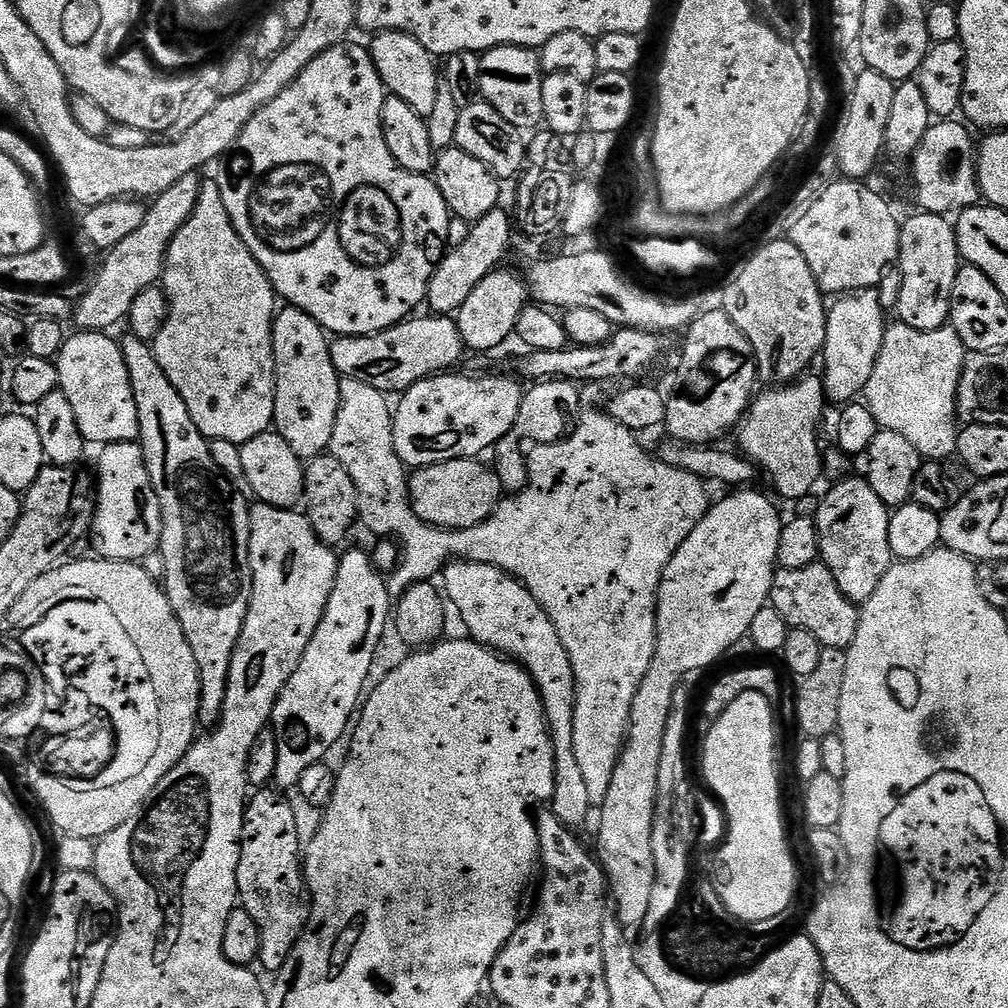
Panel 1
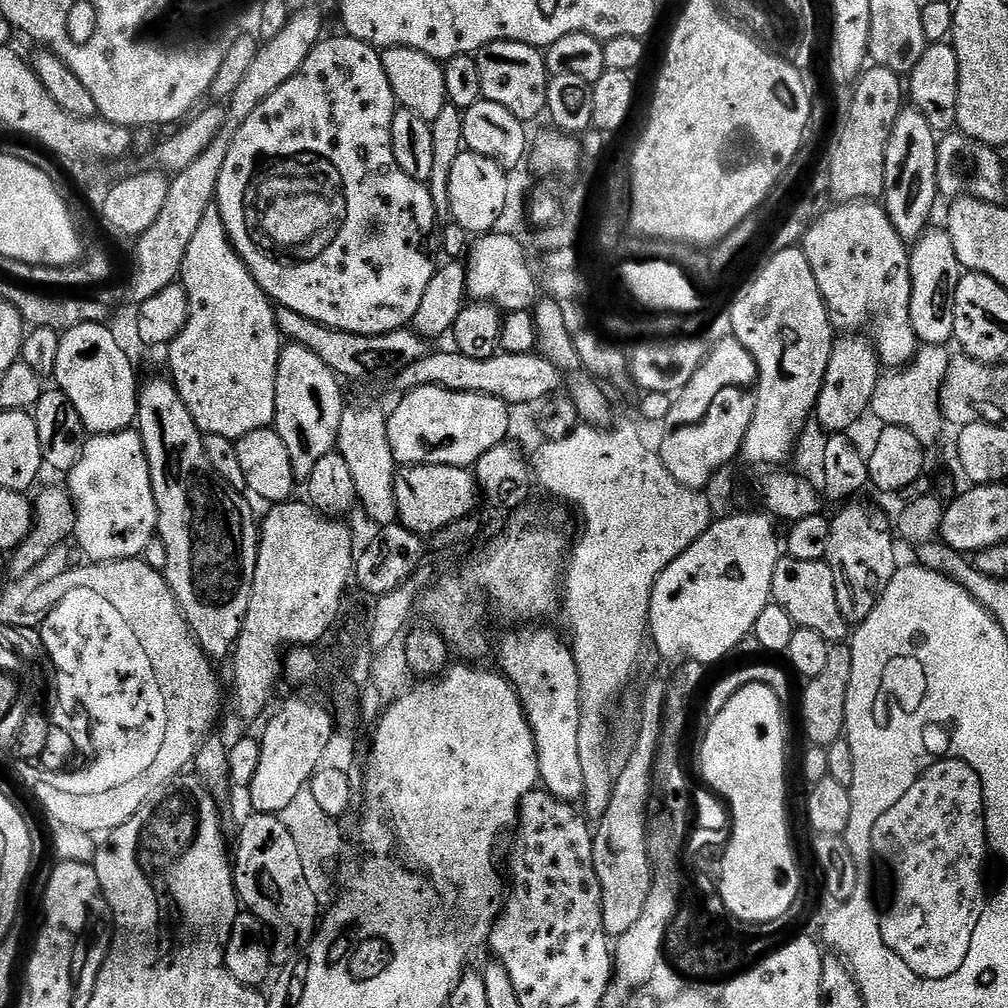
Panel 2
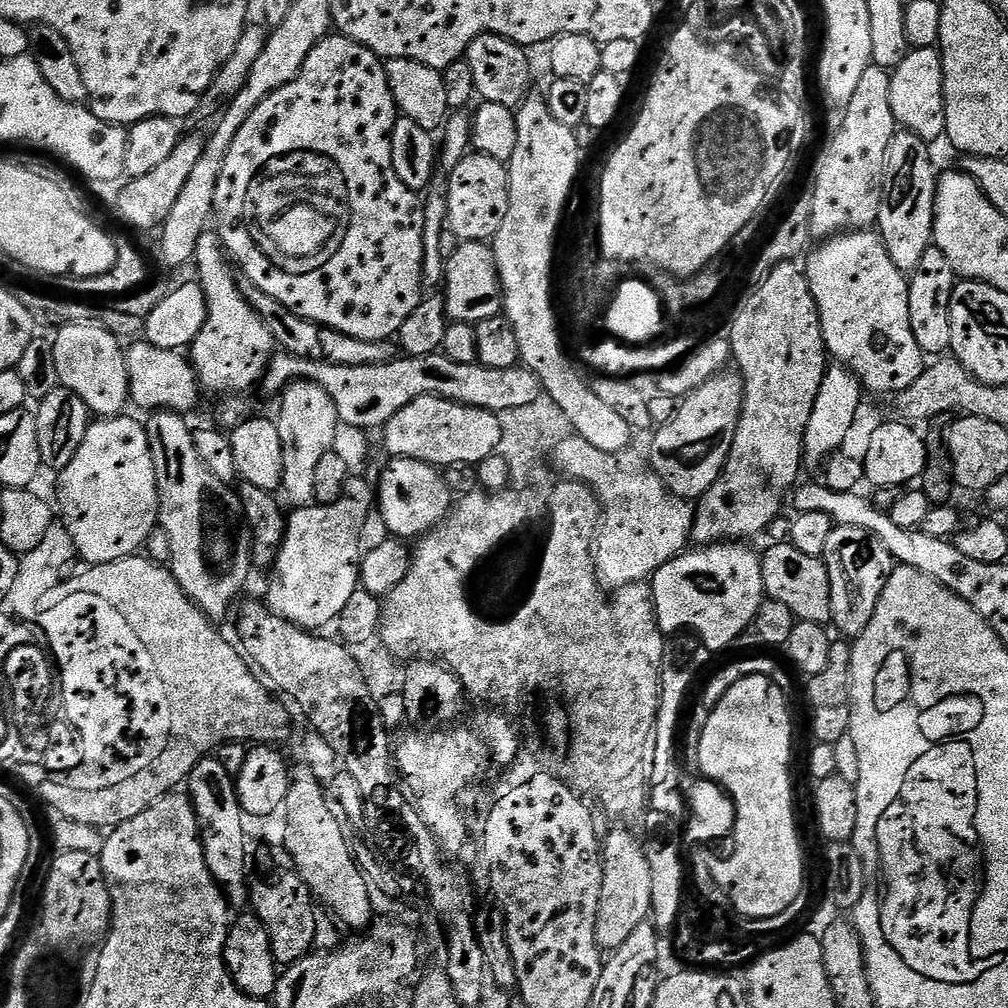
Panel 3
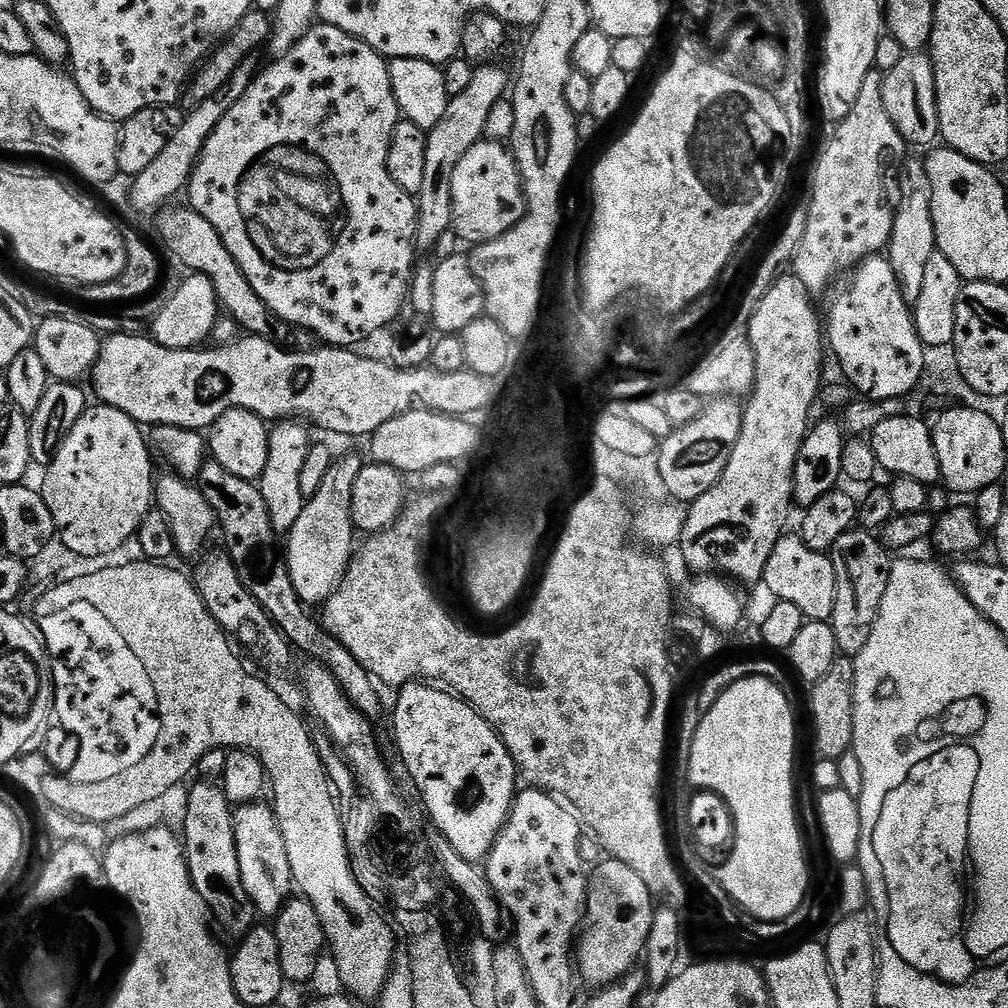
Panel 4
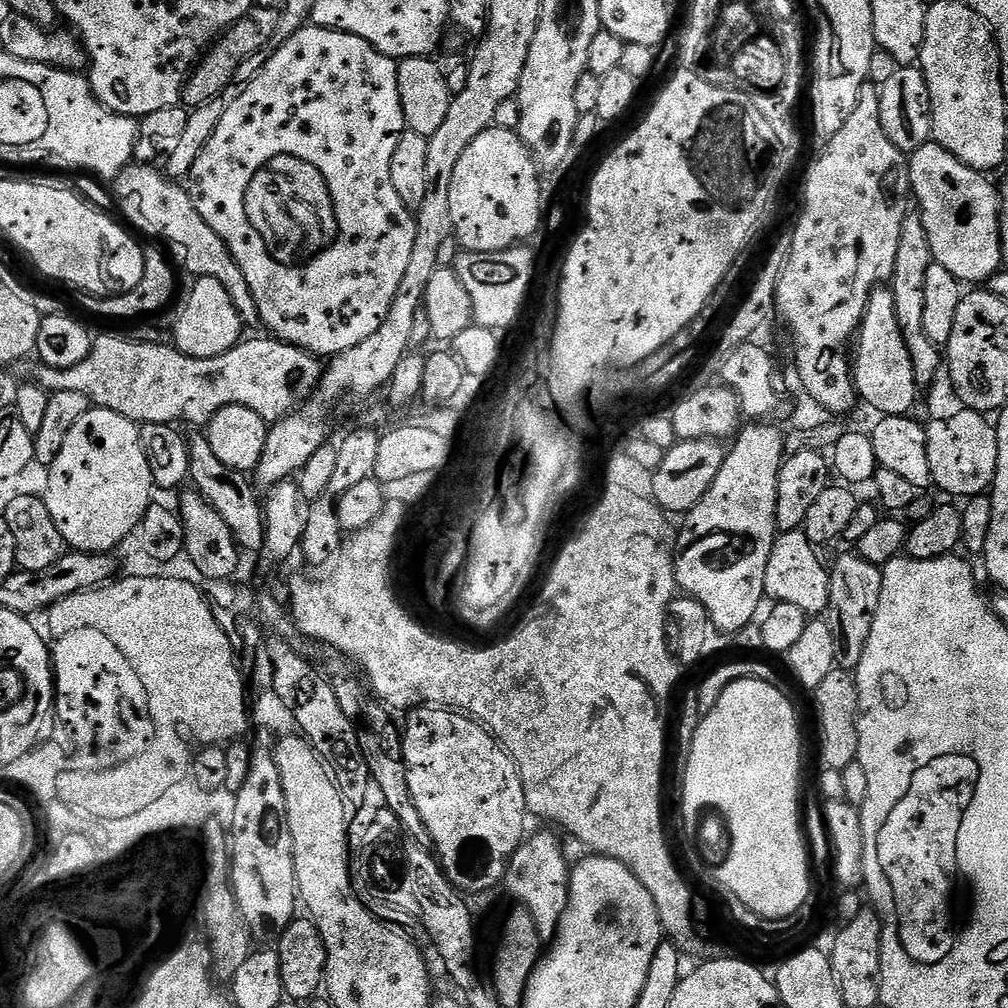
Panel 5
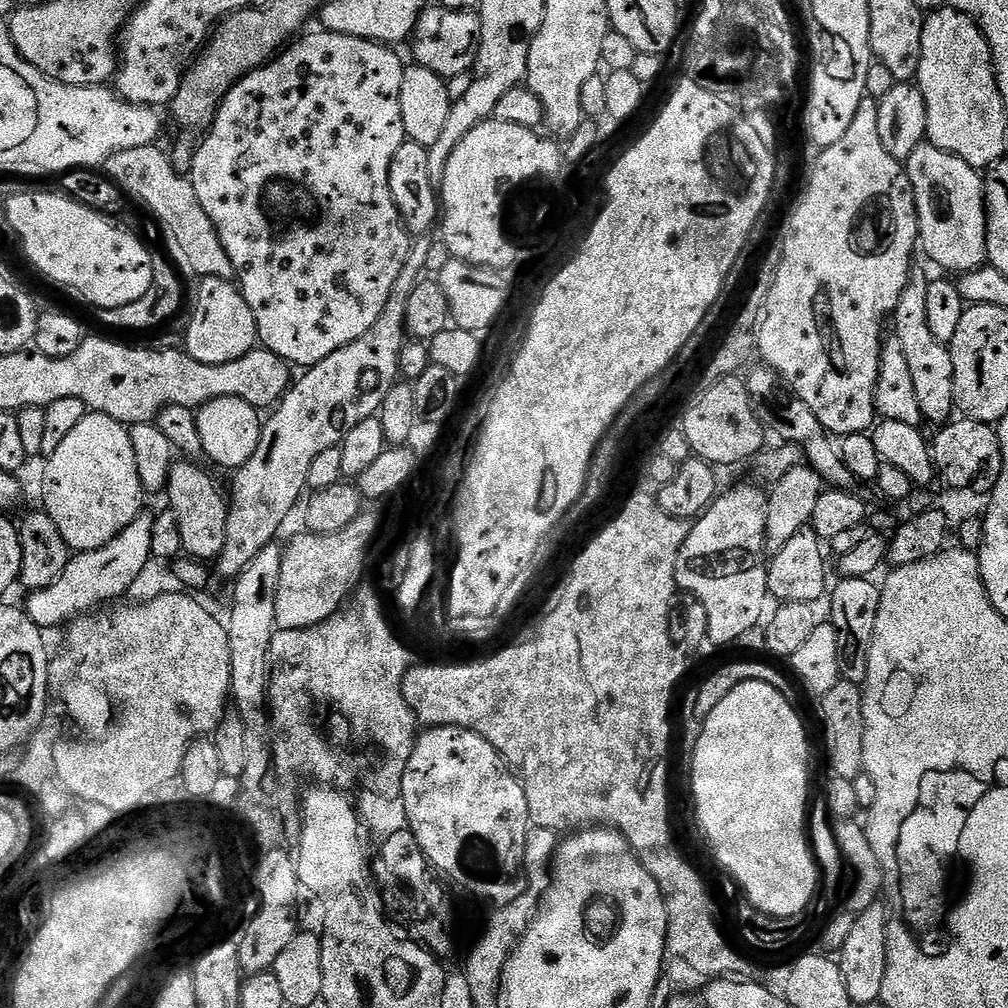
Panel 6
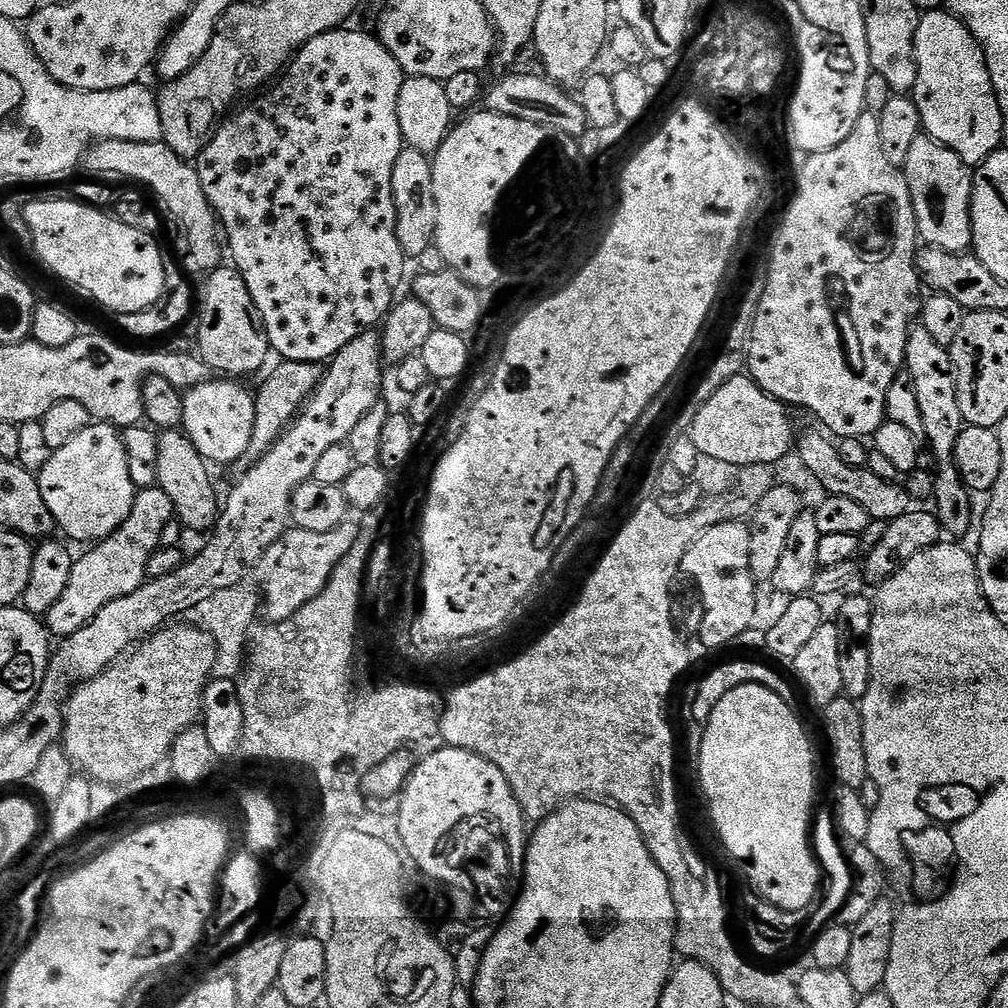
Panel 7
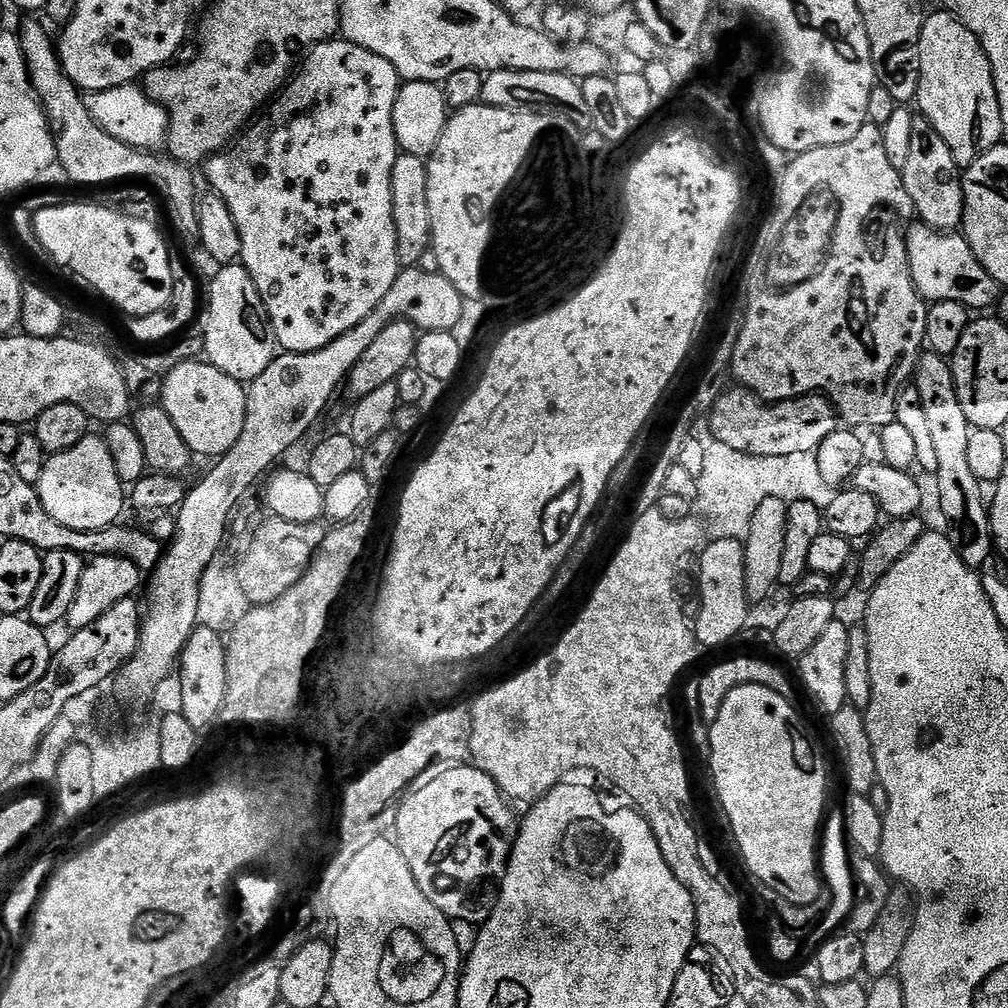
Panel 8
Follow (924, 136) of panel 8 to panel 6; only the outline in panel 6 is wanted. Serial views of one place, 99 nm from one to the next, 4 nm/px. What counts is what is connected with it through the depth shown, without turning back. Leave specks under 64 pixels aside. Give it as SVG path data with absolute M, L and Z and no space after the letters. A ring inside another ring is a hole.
M930 143L920 144L906 161L912 193L916 199L916 217L920 223L919 247L940 268L963 274L985 267L988 258L988 210L984 206L984 176L962 158Z

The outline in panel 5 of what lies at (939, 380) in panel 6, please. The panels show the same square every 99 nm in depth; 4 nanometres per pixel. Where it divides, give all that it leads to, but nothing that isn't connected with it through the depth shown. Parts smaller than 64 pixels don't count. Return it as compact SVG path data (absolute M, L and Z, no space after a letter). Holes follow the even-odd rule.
M905 219L902 234L898 242L898 258L894 258L894 274L890 281L890 291L895 302L900 329L904 341L910 350L910 358L914 362L917 385L933 384L942 368L942 352L937 344L926 338L926 326L922 326L922 317L926 311L926 270L933 264L930 238L919 219Z

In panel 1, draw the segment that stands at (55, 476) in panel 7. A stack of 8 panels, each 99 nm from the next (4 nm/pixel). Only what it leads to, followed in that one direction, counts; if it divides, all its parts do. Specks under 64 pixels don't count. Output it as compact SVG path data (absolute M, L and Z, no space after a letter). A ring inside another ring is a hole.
M117 443L109 444L103 449L104 452L100 456L100 476L98 472L98 479L94 484L94 515L92 518L92 526L90 529L91 539L96 539L96 548L101 557L106 560L131 560L133 562L143 561L144 557L150 555L151 552L157 551L160 547L160 535L162 534L162 510L160 509L160 503L156 497L156 491L154 486L150 482L150 474L148 473L148 467L144 461L144 450L140 447L139 443Z

